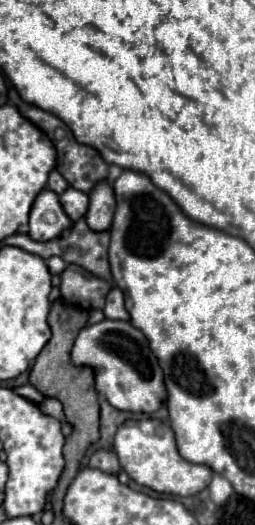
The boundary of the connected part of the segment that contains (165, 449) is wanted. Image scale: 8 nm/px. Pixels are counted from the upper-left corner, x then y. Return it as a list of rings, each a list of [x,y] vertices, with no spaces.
[[[130,419],[122,423],[114,435],[114,451],[120,459],[120,467],[128,473],[130,479],[158,493],[188,497],[200,493],[212,481],[210,467],[194,465],[180,457],[170,425],[160,419],[142,419],[142,421]]]

